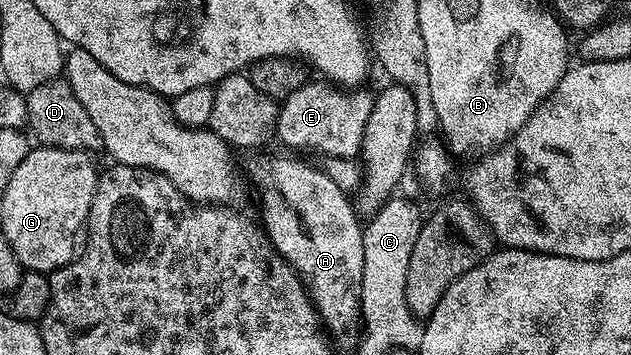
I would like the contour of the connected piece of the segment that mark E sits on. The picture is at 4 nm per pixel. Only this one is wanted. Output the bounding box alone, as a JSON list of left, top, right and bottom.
[277,82,368,160]

